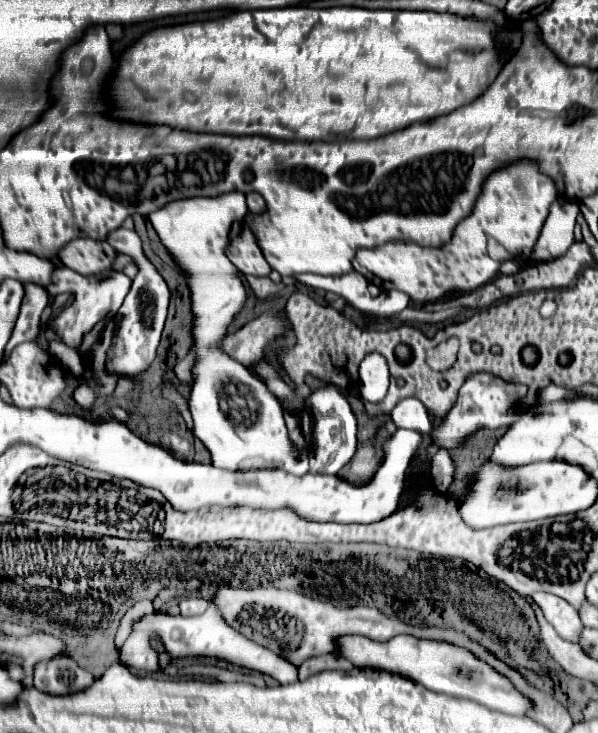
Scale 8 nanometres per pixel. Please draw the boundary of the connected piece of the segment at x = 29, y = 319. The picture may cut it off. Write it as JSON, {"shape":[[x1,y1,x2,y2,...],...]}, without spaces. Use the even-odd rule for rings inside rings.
{"shape":[[23,284,25,286,25,296,21,304,19,318,15,322,11,340,7,342,4,350,2,362,7,361,11,350,21,344,21,342,37,342,39,332,41,332,41,314,45,306,49,304,49,294,43,286,37,284]]}

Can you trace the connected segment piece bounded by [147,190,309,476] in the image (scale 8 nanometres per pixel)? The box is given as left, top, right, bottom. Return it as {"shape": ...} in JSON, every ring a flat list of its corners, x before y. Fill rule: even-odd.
{"shape":[[225,192,219,196,195,196,195,198,181,198,173,200,159,210,151,212,147,218,151,226,155,228,161,244,171,254,177,268,185,274,187,286,191,290,191,314,193,314,193,348,197,352,197,358,193,362,193,384,191,384,191,396,189,396,189,412,193,418,193,434,205,444,205,448,211,452,213,464,219,468,229,470,259,470,259,468,279,468,285,472,291,472,295,476,303,476,307,468,305,454,297,454,297,444,289,438,287,426,285,426,285,410,277,396,263,384,261,378,257,378,247,366,239,364,235,358,223,352,221,344,227,336,227,328,235,320,235,316,243,310,247,302,247,286,241,276,241,272,235,268,233,262,229,262,225,250,233,237,233,230,239,232,243,225,243,216,247,214,247,202,243,192]]}

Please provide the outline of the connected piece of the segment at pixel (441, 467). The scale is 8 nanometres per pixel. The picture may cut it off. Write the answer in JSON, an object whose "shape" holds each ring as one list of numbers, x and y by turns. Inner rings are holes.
{"shape":[[439,448,430,463,430,474,435,486,441,492,446,492,453,482,455,466,450,458,448,450]]}

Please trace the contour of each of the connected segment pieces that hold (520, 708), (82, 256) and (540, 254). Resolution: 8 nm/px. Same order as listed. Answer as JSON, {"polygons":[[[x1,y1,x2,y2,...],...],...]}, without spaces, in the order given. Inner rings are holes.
{"polygons":[[[399,634,389,642,375,642,365,636,341,636,337,646,337,654,347,658,357,668,379,668,393,674,401,674,409,680,415,680,417,684,423,684,433,692,449,694,455,698,467,698,511,716,527,716,527,712,533,708,533,702,525,694,521,694,505,674,479,660,467,648,449,642,421,640,409,634]],[[75,238,67,246,63,246,63,250,59,250,57,256,67,268,87,276,111,270,115,250,105,240]],[[559,198,551,204,551,212,545,220,541,236,533,248,533,260,545,262,567,252,573,244,575,228,575,202]]]}

